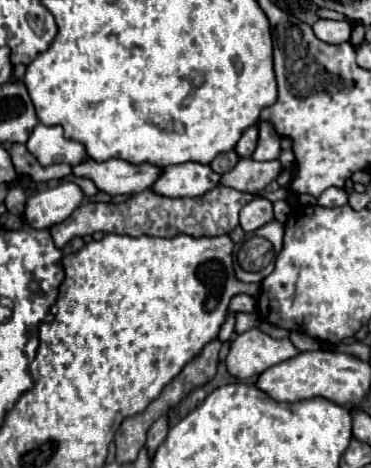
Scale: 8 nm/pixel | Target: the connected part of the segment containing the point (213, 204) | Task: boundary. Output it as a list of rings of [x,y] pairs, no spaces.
[[[218,185],[216,189],[208,191],[206,195],[190,197],[190,199],[172,199],[172,197],[158,195],[152,189],[146,189],[146,191],[130,197],[128,201],[122,201],[116,205],[114,203],[82,203],[64,223],[50,227],[50,231],[52,231],[52,239],[58,249],[62,249],[74,237],[94,235],[96,231],[120,233],[120,235],[126,233],[132,237],[138,237],[138,235],[174,237],[180,233],[194,235],[194,237],[200,237],[200,235],[216,237],[216,235],[230,233],[238,225],[240,209],[252,199],[254,199],[252,193],[242,193],[242,191],[236,191],[226,185]]]

